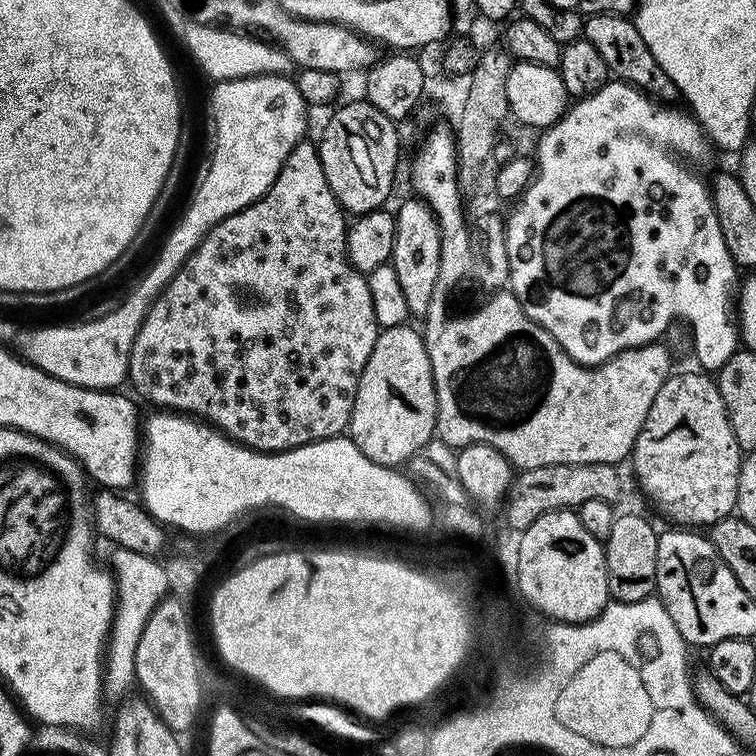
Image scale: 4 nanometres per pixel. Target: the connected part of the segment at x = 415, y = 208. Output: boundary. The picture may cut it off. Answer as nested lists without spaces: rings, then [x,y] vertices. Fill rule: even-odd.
[[[411,198],[400,209],[395,209],[396,233],[394,234],[394,250],[390,261],[394,274],[398,278],[398,286],[402,286],[402,295],[406,298],[406,306],[413,317],[423,318],[430,306],[430,298],[434,298],[434,282],[438,282],[438,262],[440,261],[440,227],[430,210],[430,206],[419,198]]]

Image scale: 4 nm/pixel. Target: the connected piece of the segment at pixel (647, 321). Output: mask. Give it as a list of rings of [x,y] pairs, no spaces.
[[[615,78],[609,79],[608,83],[603,84],[600,89],[589,96],[581,96],[565,111],[561,116],[560,121],[556,124],[551,124],[550,127],[543,129],[539,133],[540,141],[536,144],[536,156],[534,155],[535,163],[538,167],[535,169],[532,181],[527,184],[520,193],[518,199],[511,205],[512,213],[507,213],[506,216],[506,254],[509,258],[509,285],[512,295],[520,299],[523,304],[529,320],[538,322],[542,326],[542,330],[546,330],[558,342],[558,346],[568,355],[574,362],[585,366],[595,366],[605,364],[610,358],[614,358],[619,352],[625,352],[631,348],[637,348],[643,344],[655,344],[661,339],[663,332],[672,323],[672,321],[680,321],[686,323],[692,332],[693,346],[695,348],[695,359],[700,359],[699,367],[704,370],[719,370],[722,365],[733,356],[741,347],[742,341],[740,338],[740,330],[737,321],[734,319],[734,297],[738,292],[738,273],[737,264],[730,258],[730,250],[726,250],[726,238],[722,238],[722,226],[718,226],[718,214],[716,213],[716,204],[712,200],[712,194],[709,185],[704,185],[704,180],[696,172],[691,172],[686,165],[680,160],[675,160],[668,152],[673,152],[676,156],[681,156],[684,160],[696,160],[704,152],[704,144],[706,145],[706,137],[704,131],[700,129],[699,122],[692,115],[691,111],[685,110],[680,106],[669,106],[664,102],[657,102],[649,93],[642,91],[641,88],[635,88],[633,84],[628,84],[624,80]]]

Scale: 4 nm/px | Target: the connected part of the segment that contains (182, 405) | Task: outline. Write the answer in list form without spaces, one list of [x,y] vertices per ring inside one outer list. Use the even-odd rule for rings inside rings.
[[[305,138],[298,146],[294,146],[291,154],[284,159],[278,178],[261,200],[255,200],[249,208],[244,208],[241,212],[230,214],[230,218],[218,222],[218,226],[214,226],[214,230],[210,230],[210,234],[202,238],[190,258],[180,267],[178,274],[152,303],[134,338],[130,354],[128,380],[136,387],[138,395],[145,396],[152,404],[157,404],[157,409],[203,420],[213,428],[219,428],[224,435],[237,440],[239,444],[253,448],[255,452],[289,452],[292,448],[313,444],[316,440],[328,440],[332,436],[341,435],[352,417],[354,394],[358,390],[362,370],[366,370],[366,362],[374,350],[378,335],[374,301],[370,298],[367,275],[359,272],[348,260],[349,225],[344,222],[346,213],[326,182],[326,170],[322,170],[319,147],[313,141],[311,144],[310,140]]]

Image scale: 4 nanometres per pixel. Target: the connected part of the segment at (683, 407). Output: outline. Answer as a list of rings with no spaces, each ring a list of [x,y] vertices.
[[[677,371],[668,377],[662,390],[658,390],[658,398],[654,398],[654,406],[650,406],[646,422],[642,422],[642,430],[634,442],[630,457],[631,471],[636,483],[640,485],[640,491],[650,501],[651,507],[653,504],[676,526],[710,526],[733,515],[738,498],[742,450],[734,438],[734,430],[730,426],[730,418],[726,414],[726,406],[715,379],[703,371],[695,371]]]

